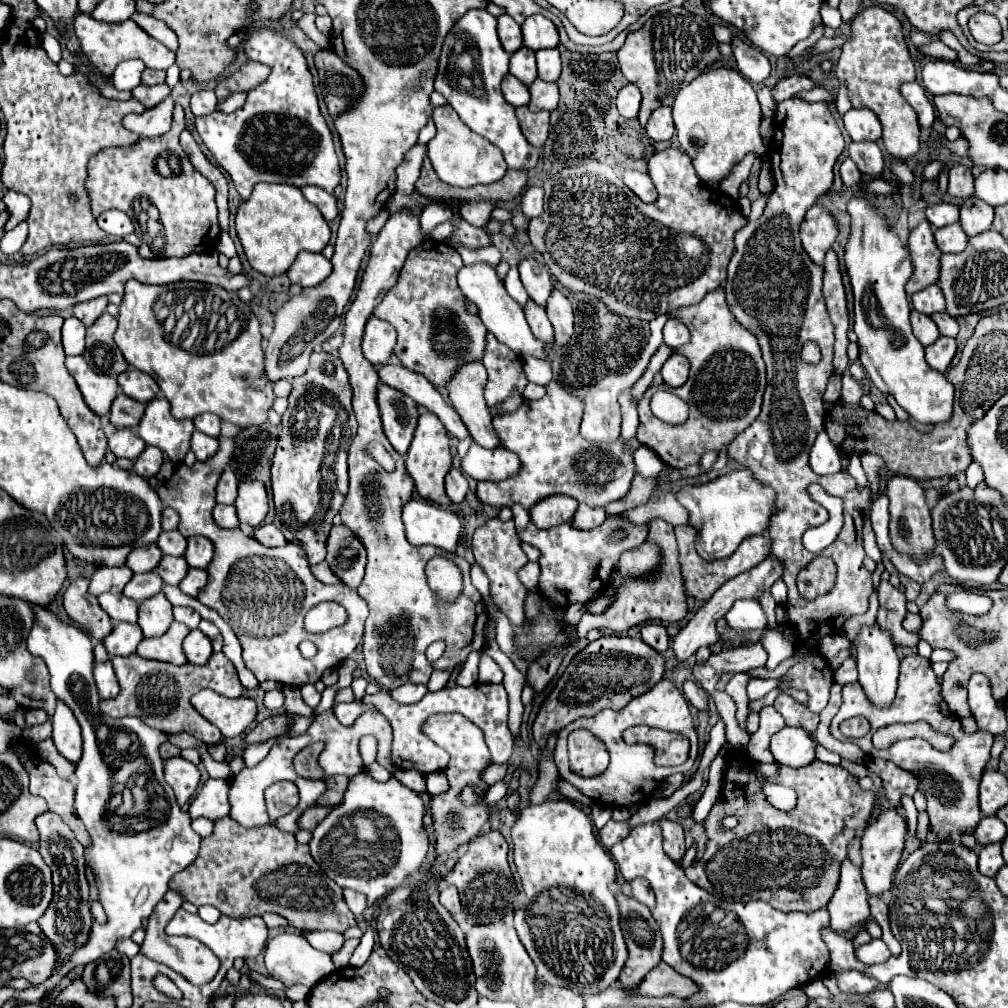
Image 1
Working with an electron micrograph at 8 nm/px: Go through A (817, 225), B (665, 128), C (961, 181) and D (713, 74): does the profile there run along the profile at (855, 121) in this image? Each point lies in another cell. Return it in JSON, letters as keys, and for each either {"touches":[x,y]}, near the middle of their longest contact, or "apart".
{"A":"apart","B":"apart","C":"apart","D":"apart"}

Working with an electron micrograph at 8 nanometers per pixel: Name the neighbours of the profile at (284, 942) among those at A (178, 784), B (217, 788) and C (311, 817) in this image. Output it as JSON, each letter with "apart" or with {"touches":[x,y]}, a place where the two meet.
{"A":"apart","B":"apart","C":"apart"}

